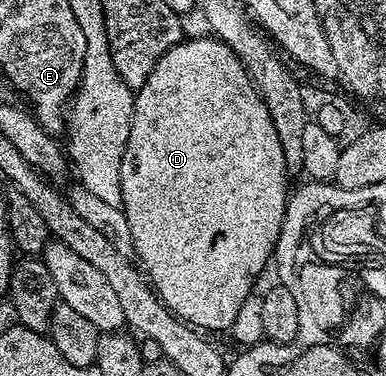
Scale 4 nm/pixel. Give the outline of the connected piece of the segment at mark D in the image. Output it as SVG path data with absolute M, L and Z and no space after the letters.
M216 36L193 37L183 39L175 47L171 47L155 63L151 75L147 75L147 83L136 90L133 98L133 122L131 135L127 139L127 147L121 164L121 204L127 215L127 224L131 227L133 252L145 277L162 304L182 319L186 324L198 330L223 329L229 331L235 323L235 315L243 301L254 292L253 284L257 276L269 265L274 256L274 249L279 239L280 225L283 223L287 194L290 192L290 174L285 168L283 159L283 143L279 143L279 135L275 131L275 123L271 123L271 115L247 75L243 63L235 50Z

